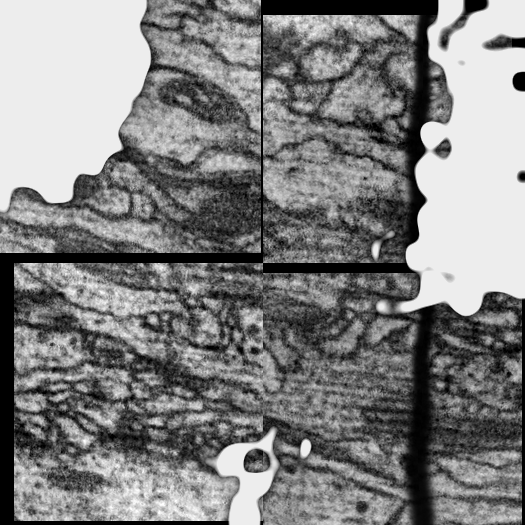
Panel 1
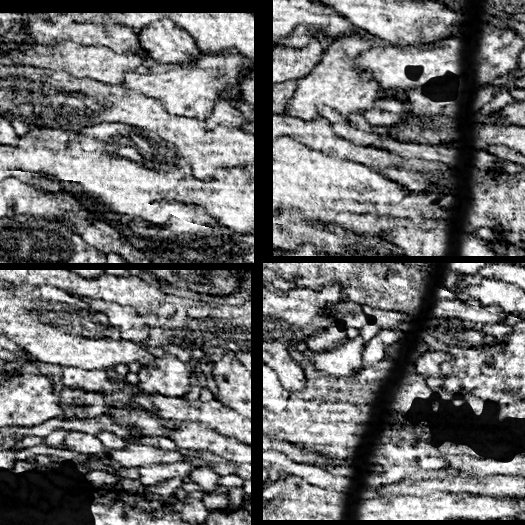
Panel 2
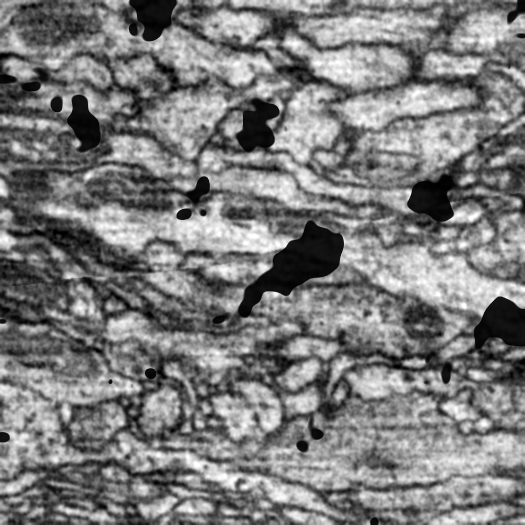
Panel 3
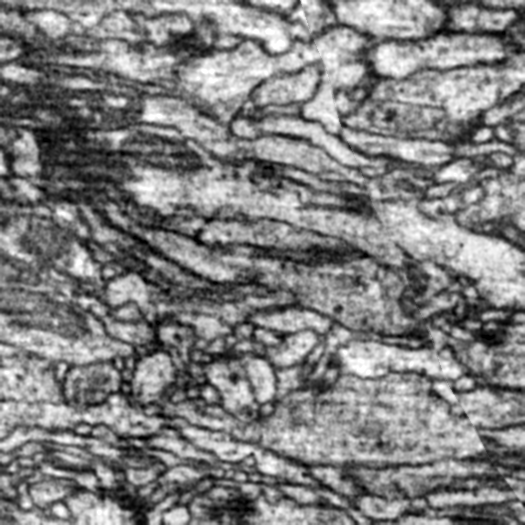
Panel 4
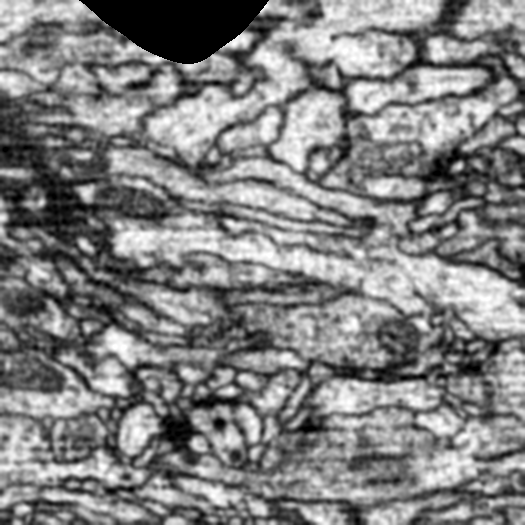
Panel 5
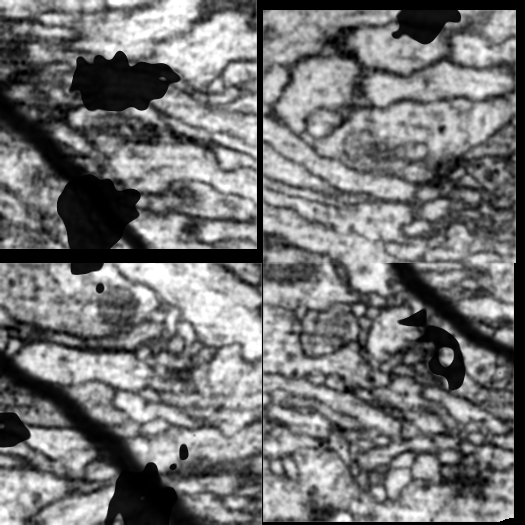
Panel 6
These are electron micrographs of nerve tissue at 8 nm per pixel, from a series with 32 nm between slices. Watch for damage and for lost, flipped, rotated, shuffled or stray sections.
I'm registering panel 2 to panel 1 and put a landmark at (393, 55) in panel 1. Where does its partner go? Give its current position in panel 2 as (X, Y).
(360, 51)

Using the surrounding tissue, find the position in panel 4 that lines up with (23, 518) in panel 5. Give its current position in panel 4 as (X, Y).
(32, 459)

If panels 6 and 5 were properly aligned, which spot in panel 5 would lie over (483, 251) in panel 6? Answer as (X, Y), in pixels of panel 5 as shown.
(493, 239)

